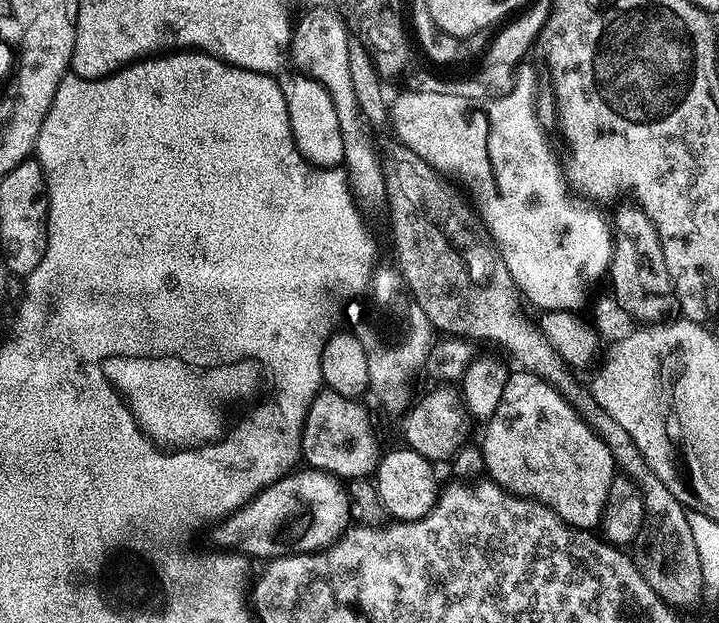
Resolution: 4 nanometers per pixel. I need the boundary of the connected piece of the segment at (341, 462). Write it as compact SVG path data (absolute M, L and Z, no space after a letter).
M321 390L314 398L304 419L304 433L300 436L302 460L309 469L329 472L348 482L375 473L382 447L372 425L372 416L360 403L359 399L351 400L327 390Z

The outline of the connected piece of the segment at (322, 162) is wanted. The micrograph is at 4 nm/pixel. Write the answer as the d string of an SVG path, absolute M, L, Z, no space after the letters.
M284 44L284 56L288 60L280 60L280 68L270 68L266 73L276 79L276 84L282 91L282 98L286 101L295 146L304 160L316 167L339 167L344 161L344 147L333 98L317 80L310 78L299 69L291 67L291 49L292 44Z

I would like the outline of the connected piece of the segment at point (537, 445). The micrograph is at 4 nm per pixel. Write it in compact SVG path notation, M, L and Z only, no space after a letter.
M513 371L506 382L506 390L502 390L502 402L498 402L498 410L494 410L483 428L484 470L492 483L516 496L545 504L571 528L592 530L599 525L606 494L610 494L610 486L618 475L618 469L600 436L555 386L529 372Z

